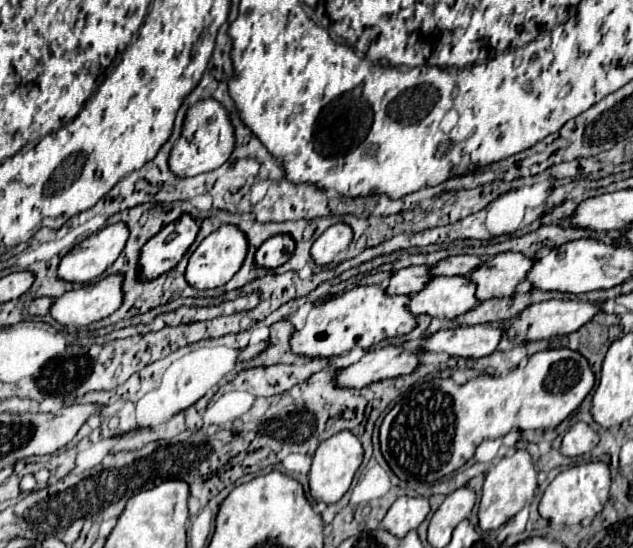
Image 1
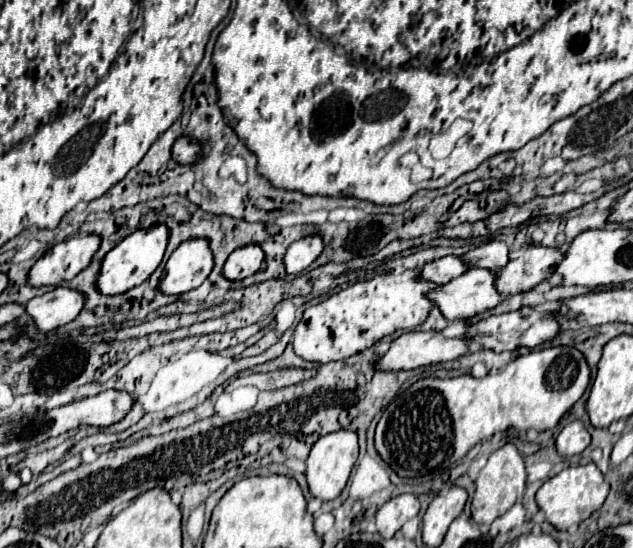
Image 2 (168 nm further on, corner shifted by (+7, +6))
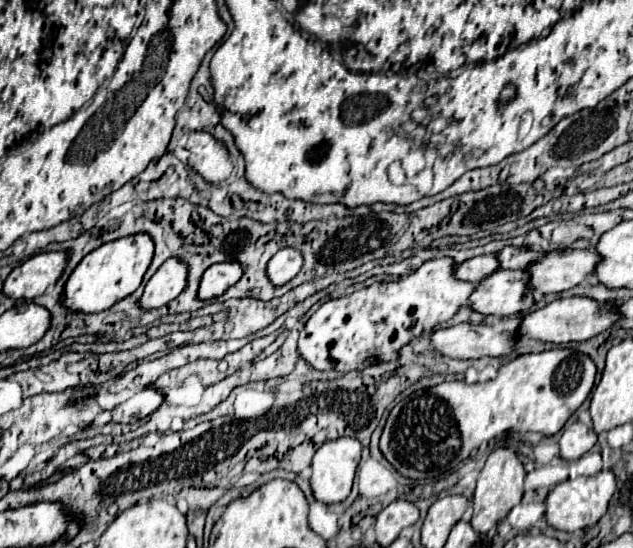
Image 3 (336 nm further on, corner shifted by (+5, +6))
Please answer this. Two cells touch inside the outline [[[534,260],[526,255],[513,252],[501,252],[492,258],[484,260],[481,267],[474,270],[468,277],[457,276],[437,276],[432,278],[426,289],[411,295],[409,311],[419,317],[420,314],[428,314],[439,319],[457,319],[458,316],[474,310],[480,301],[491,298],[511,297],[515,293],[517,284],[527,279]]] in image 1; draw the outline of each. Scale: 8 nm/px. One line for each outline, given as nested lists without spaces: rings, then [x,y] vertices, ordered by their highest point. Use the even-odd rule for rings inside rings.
[[[517,251],[501,252],[485,259],[482,266],[468,276],[476,284],[476,298],[485,301],[511,297],[517,284],[527,279],[533,264],[534,260]]]
[[[437,276],[432,278],[426,289],[411,295],[409,311],[419,317],[428,314],[439,319],[457,319],[474,310],[480,301],[476,298],[476,284],[469,277]]]

